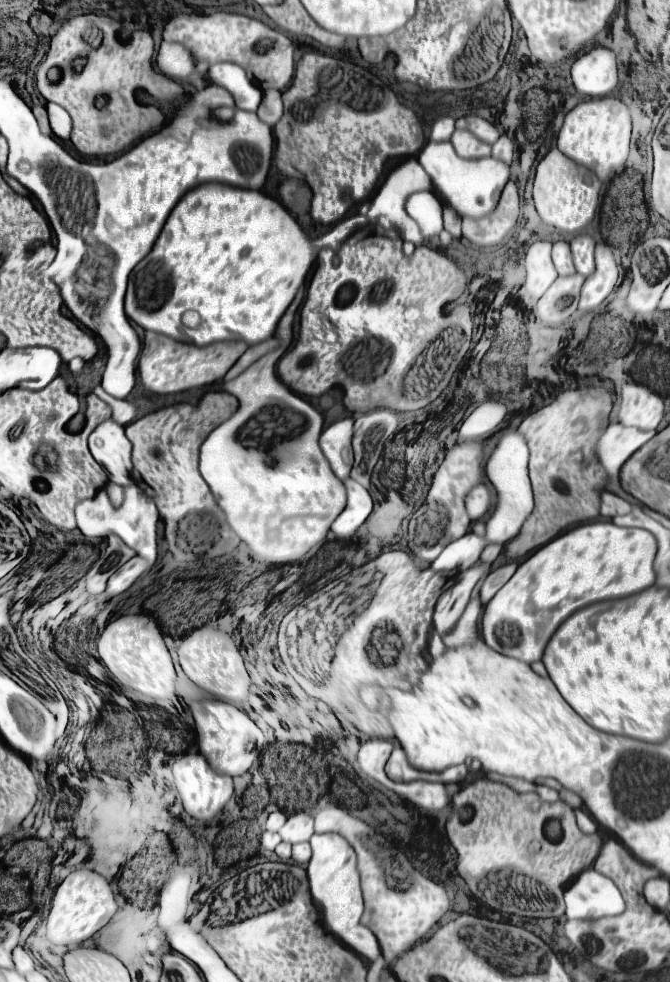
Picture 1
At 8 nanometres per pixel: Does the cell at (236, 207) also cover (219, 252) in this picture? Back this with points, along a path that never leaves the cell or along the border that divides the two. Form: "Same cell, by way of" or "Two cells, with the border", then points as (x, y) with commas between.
Same cell, by way of (218, 251)

